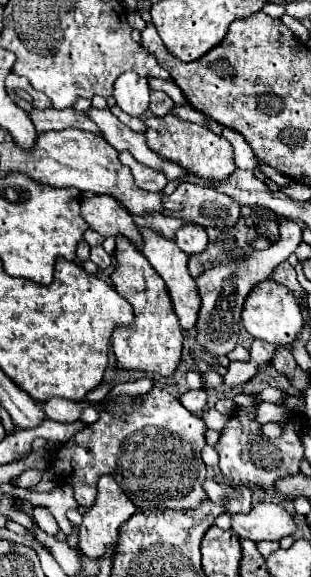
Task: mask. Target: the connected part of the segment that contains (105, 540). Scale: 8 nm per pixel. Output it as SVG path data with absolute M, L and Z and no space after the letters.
M107 474L101 476L97 486L99 486L99 494L95 498L95 504L91 508L87 508L87 512L83 514L83 522L79 526L79 550L89 558L105 556L109 546L113 546L117 542L119 526L123 522L127 522L129 516L137 510L135 504L127 498L127 494L123 494L123 490L119 490L117 482L111 476L107 476Z

